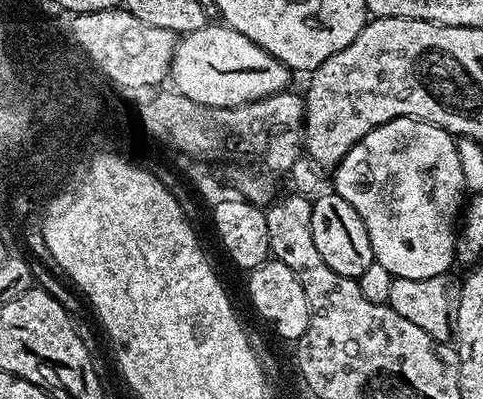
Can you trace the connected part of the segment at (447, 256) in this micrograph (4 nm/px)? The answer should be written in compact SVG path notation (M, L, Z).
M391 120L362 138L334 169L334 191L346 198L370 234L375 263L386 266L393 278L434 278L445 275L456 260L458 221L466 200L462 164L452 133L424 120Z

